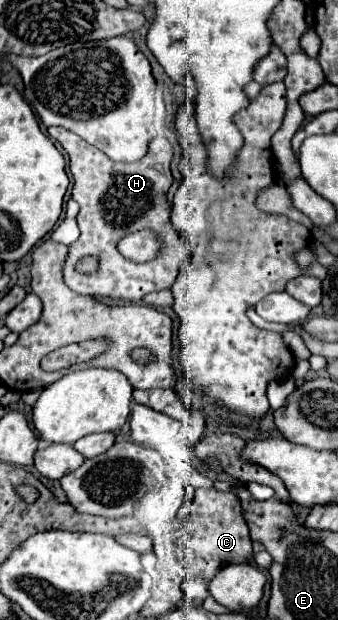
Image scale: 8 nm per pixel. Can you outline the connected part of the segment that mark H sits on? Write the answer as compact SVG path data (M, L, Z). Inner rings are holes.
M48 127L48 135L62 145L62 149L70 157L70 171L74 177L72 199L80 205L78 227L80 237L70 245L68 257L64 261L64 283L76 291L86 295L112 295L116 299L140 301L144 295L152 291L170 289L174 285L174 277L178 277L178 269L182 261L186 261L186 245L178 237L176 229L170 225L170 209L166 203L166 191L172 183L170 175L170 159L172 147L164 137L156 137L150 141L150 149L138 163L118 163L106 157L102 151L94 149L78 135L70 133L62 127ZM142 229L150 229L158 233L160 253L154 261L136 263L128 261L118 253L118 241L128 233L136 233ZM86 255L100 257L100 269L96 275L82 275L76 271L76 263Z

